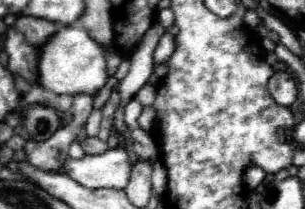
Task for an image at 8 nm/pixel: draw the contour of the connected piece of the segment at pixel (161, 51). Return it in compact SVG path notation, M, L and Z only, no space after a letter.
M166 32L154 50L154 64L164 64L172 52L174 52L174 36Z

